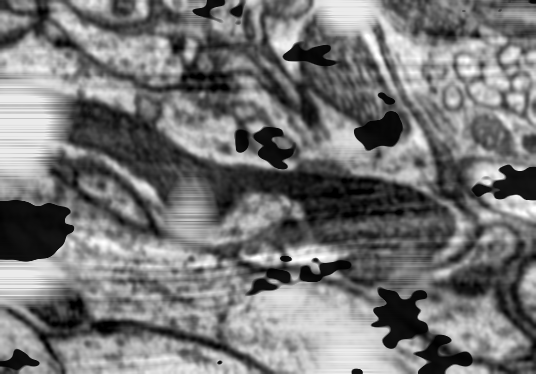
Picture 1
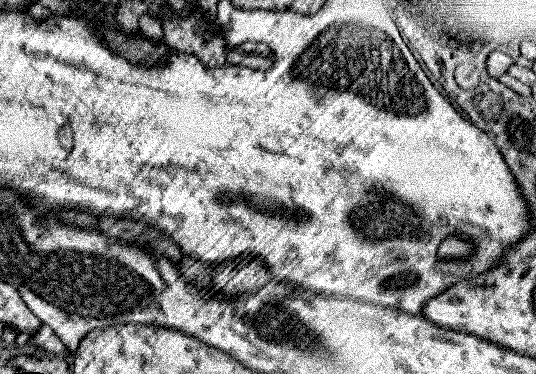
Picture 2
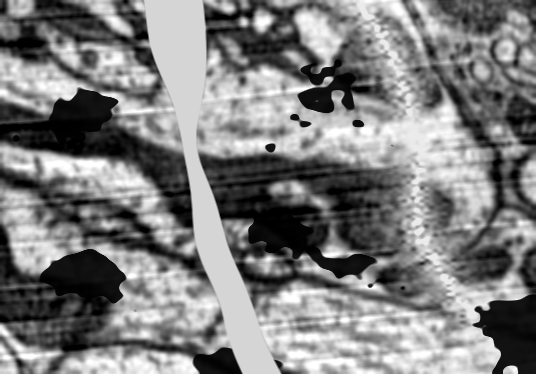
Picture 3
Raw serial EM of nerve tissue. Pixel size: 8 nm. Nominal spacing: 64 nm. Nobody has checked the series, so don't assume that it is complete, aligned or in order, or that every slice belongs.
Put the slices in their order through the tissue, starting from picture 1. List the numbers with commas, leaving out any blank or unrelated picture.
1, 3, 2

